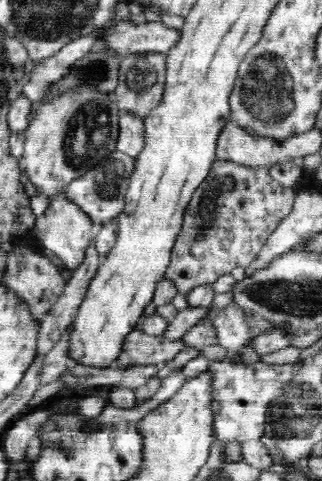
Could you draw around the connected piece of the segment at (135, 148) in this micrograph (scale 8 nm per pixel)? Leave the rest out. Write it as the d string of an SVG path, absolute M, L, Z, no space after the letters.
M119 112L118 128L117 150L137 157L146 142L144 117L140 116L139 112Z

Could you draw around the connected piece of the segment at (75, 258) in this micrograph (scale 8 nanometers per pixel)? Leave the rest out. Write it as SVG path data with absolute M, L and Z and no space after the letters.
M64 193L50 198L48 207L36 218L35 226L32 228L38 242L64 267L71 270L82 262L90 242L95 240L96 229L97 225L88 213Z

